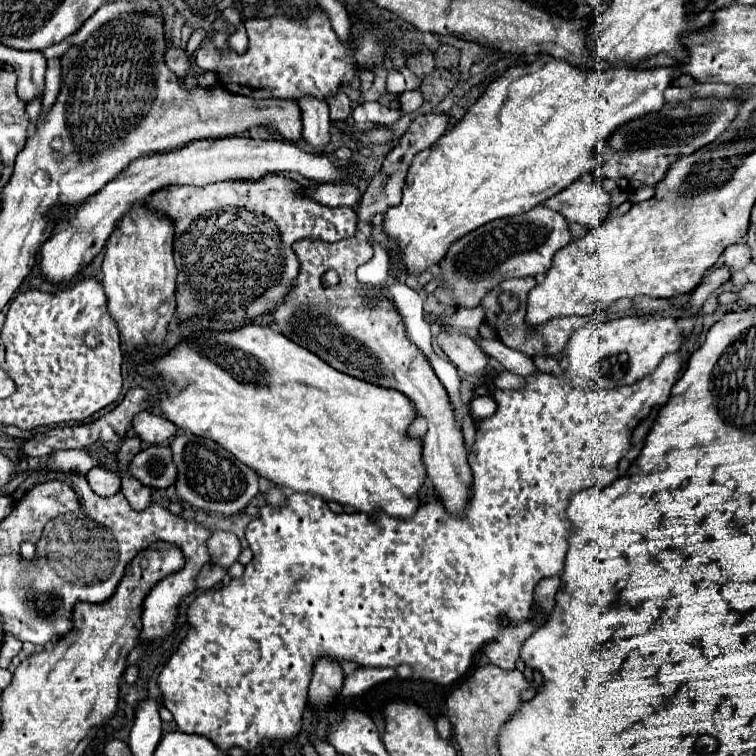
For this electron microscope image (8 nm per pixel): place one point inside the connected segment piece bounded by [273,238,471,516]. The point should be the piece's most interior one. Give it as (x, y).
(369, 343)

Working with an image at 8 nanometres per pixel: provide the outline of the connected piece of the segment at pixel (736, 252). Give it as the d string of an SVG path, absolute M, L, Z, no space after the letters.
M739 242L739 244L733 244L733 246L725 248L723 260L725 260L725 266L727 266L731 272L743 270L743 268L751 262L751 260L749 260L749 248L747 248L747 244Z

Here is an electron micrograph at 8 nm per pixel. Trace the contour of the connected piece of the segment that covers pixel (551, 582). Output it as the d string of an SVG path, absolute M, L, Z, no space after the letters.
M553 576L553 578L543 578L535 588L535 598L537 598L545 618L549 618L549 614L555 608L555 596L559 592L559 586L561 586L561 578Z

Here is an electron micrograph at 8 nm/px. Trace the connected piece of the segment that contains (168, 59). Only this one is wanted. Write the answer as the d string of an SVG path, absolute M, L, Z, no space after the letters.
M167 48L165 50L165 64L171 72L175 72L179 78L187 78L187 68L191 66L187 56L185 56L185 50L179 50L179 48Z

